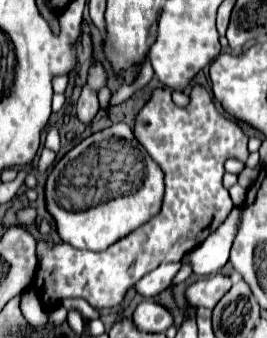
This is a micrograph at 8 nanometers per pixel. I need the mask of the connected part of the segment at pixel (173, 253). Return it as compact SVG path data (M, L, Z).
M194 86L190 98L192 98L192 102L190 102L188 108L178 108L172 102L172 94L170 94L168 88L154 88L150 100L144 104L144 108L140 110L140 114L136 118L134 134L136 134L138 142L148 150L148 154L164 170L166 194L164 194L160 214L154 216L148 224L144 224L144 228L138 228L138 232L132 232L132 236L126 236L124 240L112 244L104 252L76 250L70 244L54 244L52 248L46 248L42 252L38 248L36 250L36 254L38 254L38 270L36 270L36 278L32 282L32 290L36 292L36 280L42 278L44 280L44 290L42 290L44 300L40 300L40 302L42 302L44 308L54 308L56 300L62 300L62 298L84 298L94 308L112 308L112 306L116 306L116 304L120 304L124 300L126 292L142 276L146 276L148 272L152 272L154 268L158 268L164 262L180 262L186 252L190 252L202 240L206 240L210 236L210 232L212 232L214 218L218 218L218 226L226 220L226 216L230 214L234 204L230 200L228 190L222 186L224 160L233 157L246 164L249 156L246 144L248 144L249 138L234 120L224 118L216 110L216 106L214 106L210 94L206 92L206 88Z

